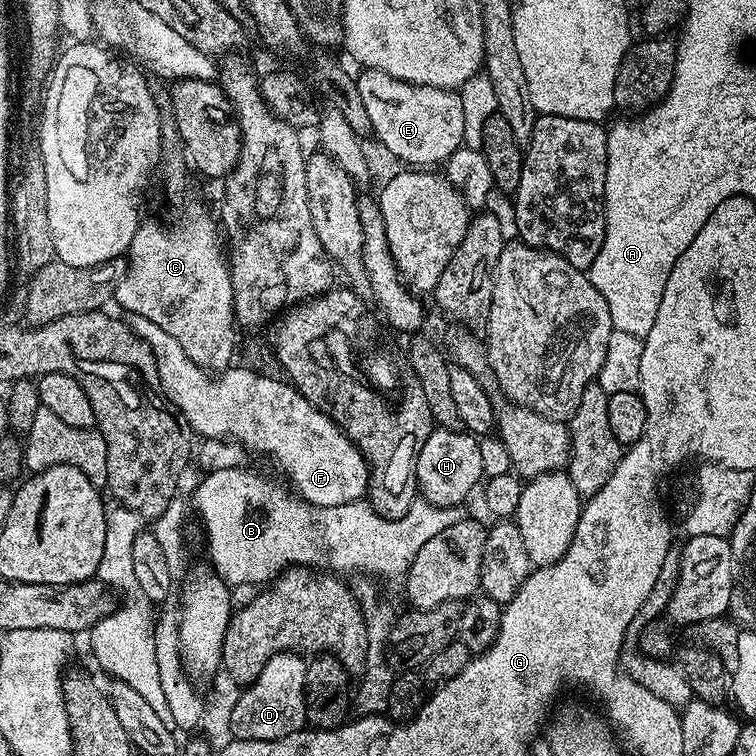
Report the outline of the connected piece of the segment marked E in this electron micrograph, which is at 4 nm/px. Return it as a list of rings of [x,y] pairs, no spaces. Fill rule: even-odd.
[[[373,68],[363,69],[355,79],[362,104],[373,123],[375,139],[384,143],[390,155],[405,160],[408,163],[405,165],[443,165],[464,144],[464,119],[459,91],[407,84]]]

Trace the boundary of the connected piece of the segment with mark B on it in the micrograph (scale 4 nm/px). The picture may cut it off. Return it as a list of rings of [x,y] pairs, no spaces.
[[[241,466],[209,472],[196,488],[196,508],[204,519],[205,530],[208,531],[208,556],[213,564],[211,567],[221,580],[232,586],[263,585],[275,580],[284,569],[293,566],[327,570],[333,574],[360,571],[360,574],[370,576],[380,574],[401,577],[428,540],[462,518],[457,507],[436,507],[420,496],[415,497],[404,517],[394,520],[381,517],[367,499],[346,502],[342,506],[319,508],[316,504],[307,504],[287,487],[279,488],[266,477],[259,476],[256,472],[247,472],[246,468]]]

